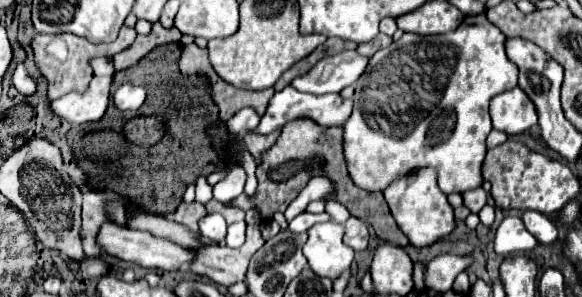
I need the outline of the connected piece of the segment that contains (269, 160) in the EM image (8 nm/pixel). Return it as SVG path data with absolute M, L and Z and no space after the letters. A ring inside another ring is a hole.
M296 119L296 121L292 121L292 123L286 123L286 125L282 127L282 133L280 133L278 141L276 141L268 151L262 153L262 163L260 163L258 169L256 169L256 177L258 177L256 195L248 197L248 195L242 193L242 195L238 195L236 199L232 199L232 201L226 203L226 205L230 205L230 207L240 207L240 209L244 209L244 211L256 209L256 211L262 215L264 221L270 221L274 213L278 213L278 211L284 213L284 211L286 211L288 203L298 195L298 191L300 191L300 189L306 185L306 181L308 181L310 177L314 177L314 175L326 175L326 177L330 177L330 179L336 183L336 187L338 187L336 201L340 201L342 205L346 205L346 197L350 197L350 187L352 187L354 183L346 183L346 187L344 187L344 137L342 137L342 127L328 127L328 129L326 129L326 127L316 125L316 123L310 121L310 119Z

